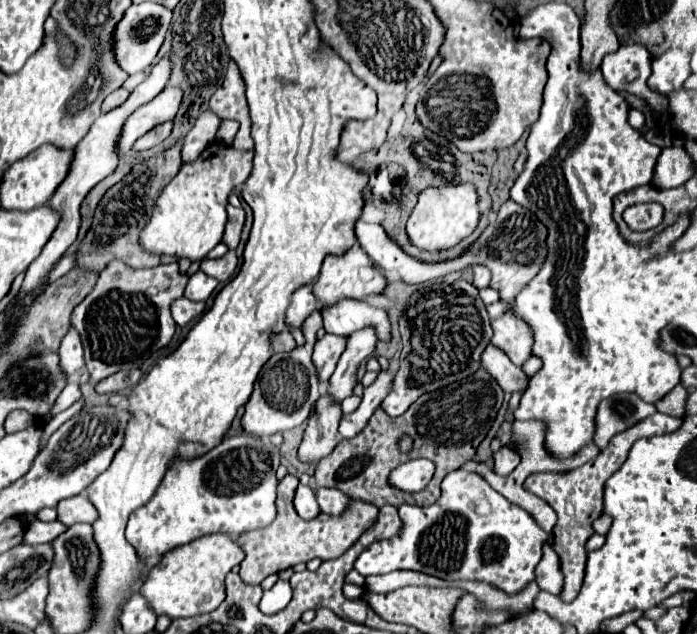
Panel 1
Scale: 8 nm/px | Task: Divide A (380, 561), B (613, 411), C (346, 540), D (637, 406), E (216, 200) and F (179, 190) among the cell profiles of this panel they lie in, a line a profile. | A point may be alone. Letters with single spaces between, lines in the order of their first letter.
A
B D
C
E F

